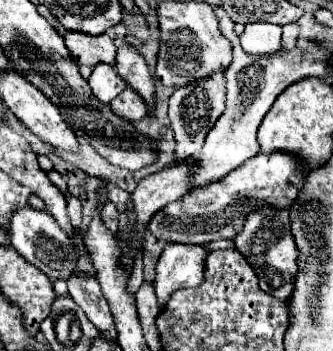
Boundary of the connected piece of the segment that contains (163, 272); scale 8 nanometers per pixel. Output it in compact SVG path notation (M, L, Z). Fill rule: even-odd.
M168 244L156 264L156 296L160 308L178 288L198 286L204 280L204 262L208 250L200 244Z

